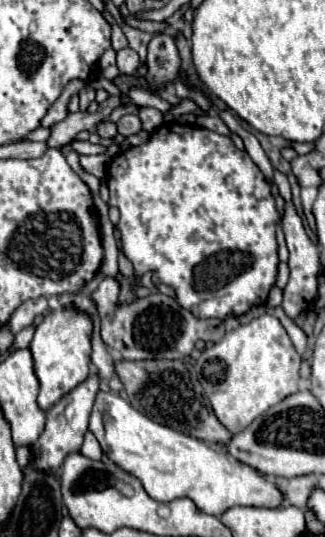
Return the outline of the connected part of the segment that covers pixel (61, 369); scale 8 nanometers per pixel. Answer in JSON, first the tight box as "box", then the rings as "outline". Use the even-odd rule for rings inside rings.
{"box":[29,307,91,411],"outline":[[[75,307],[55,309],[45,315],[45,321],[37,327],[35,337],[29,345],[33,355],[33,369],[41,383],[37,405],[47,411],[51,409],[63,395],[81,385],[89,375],[89,353],[91,353],[91,317],[77,311]]]}

